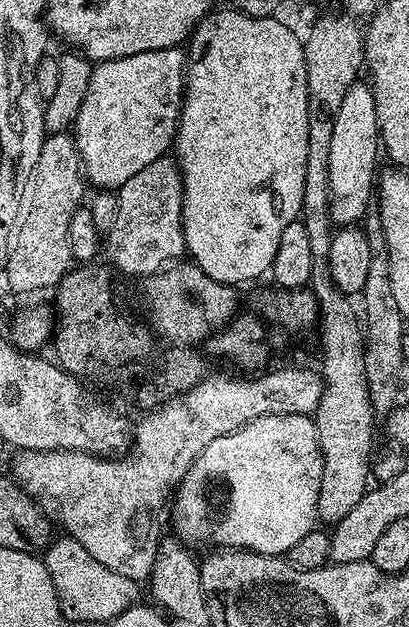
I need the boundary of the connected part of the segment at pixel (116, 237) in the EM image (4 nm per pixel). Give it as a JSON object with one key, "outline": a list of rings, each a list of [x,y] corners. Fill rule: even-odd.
{"outline":[[[161,158],[150,162],[146,170],[138,170],[138,174],[130,178],[130,182],[126,182],[118,189],[116,201],[118,210],[114,218],[114,226],[106,234],[106,256],[108,252],[109,258],[112,259],[111,267],[117,273],[125,272],[128,276],[147,278],[175,265],[185,255],[184,223],[182,222],[184,183],[180,177],[179,167],[171,159]]]}

